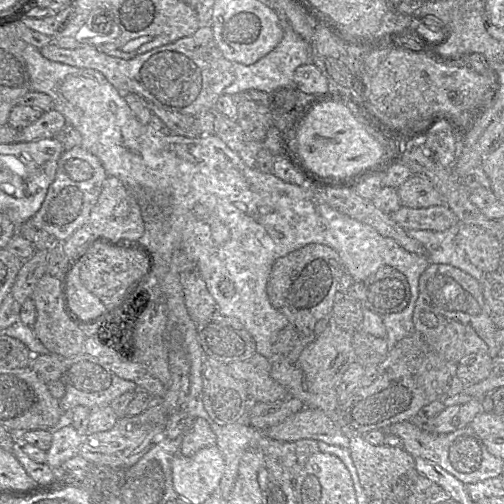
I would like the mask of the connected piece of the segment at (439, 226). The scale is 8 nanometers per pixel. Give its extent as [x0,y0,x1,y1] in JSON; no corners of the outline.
[390,203,458,231]

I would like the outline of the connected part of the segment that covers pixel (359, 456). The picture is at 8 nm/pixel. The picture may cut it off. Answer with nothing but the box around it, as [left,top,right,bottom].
[348,435,415,500]

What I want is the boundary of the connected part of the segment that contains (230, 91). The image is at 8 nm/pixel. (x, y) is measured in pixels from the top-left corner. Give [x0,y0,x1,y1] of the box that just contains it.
[223,13,313,96]

